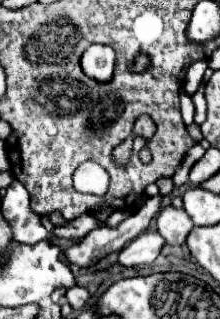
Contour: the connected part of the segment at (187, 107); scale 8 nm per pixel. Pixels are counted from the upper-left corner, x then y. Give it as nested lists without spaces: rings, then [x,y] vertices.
[[[181,90],[179,92],[179,98],[181,98],[181,114],[183,114],[183,122],[189,126],[193,124],[193,116],[195,116],[195,108],[193,108],[193,102],[191,102],[191,96]]]

